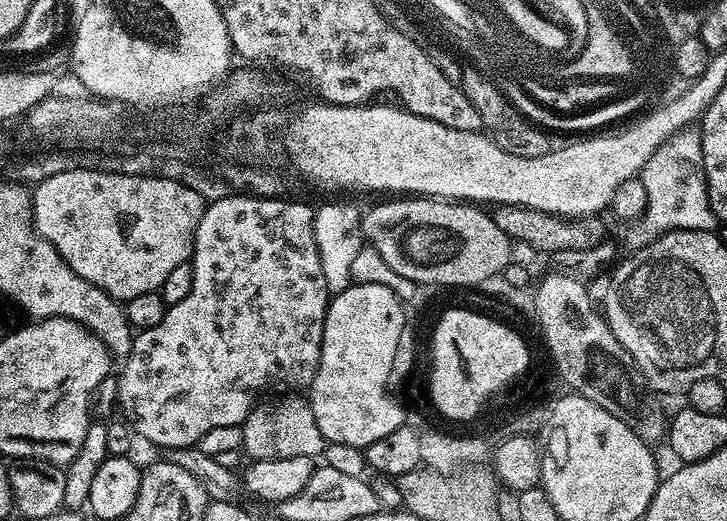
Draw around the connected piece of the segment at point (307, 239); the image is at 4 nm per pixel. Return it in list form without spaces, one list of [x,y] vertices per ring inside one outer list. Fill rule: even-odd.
[[[250,195],[232,196],[209,203],[205,207],[196,231],[196,241],[190,261],[194,270],[194,286],[190,294],[186,294],[182,302],[171,305],[166,318],[162,318],[158,326],[150,326],[150,330],[135,333],[132,352],[123,361],[124,369],[118,372],[120,383],[117,392],[118,404],[120,408],[124,407],[123,415],[137,437],[145,436],[150,443],[157,444],[160,448],[188,448],[191,444],[193,447],[199,445],[202,434],[207,434],[217,426],[243,425],[245,418],[267,393],[264,392],[267,388],[277,388],[275,390],[277,393],[284,394],[289,390],[304,390],[311,385],[320,365],[324,319],[328,313],[330,293],[326,286],[326,274],[322,274],[322,258],[318,258],[318,246],[314,238],[316,214],[313,205],[299,204],[296,200],[286,199],[260,199]]]

